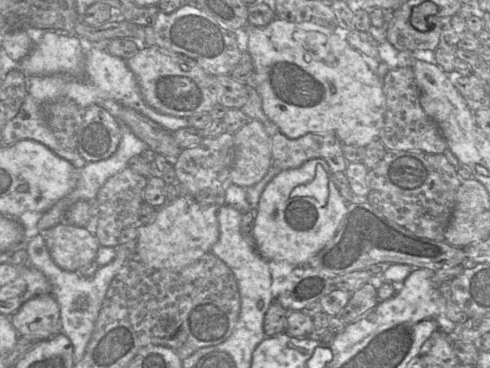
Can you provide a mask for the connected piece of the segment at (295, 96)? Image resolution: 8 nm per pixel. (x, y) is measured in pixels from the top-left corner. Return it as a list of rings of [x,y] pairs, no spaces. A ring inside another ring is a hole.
[[[278,17],[272,20],[268,25],[263,26],[263,27],[254,26],[248,23],[244,27],[244,30],[246,31],[246,37],[247,37],[247,51],[249,52],[253,60],[254,72],[256,72],[256,74],[259,77],[258,93],[261,97],[263,111],[266,114],[266,116],[275,124],[275,126],[278,128],[278,131],[280,131],[283,135],[285,135],[287,138],[290,138],[290,139],[297,139],[307,133],[314,133],[314,134],[319,134],[319,135],[334,134],[343,144],[358,146],[358,147],[366,147],[371,141],[378,139],[378,136],[384,124],[384,112],[385,112],[385,107],[386,107],[386,98],[385,98],[384,91],[383,91],[383,78],[380,78],[377,74],[375,74],[369,68],[369,66],[365,62],[361,53],[358,52],[356,49],[354,49],[348,43],[348,41],[346,40],[347,33],[345,33],[345,31],[342,30],[341,28],[337,28],[337,20],[336,20],[336,29],[334,30],[325,28],[313,22],[289,22]]]

